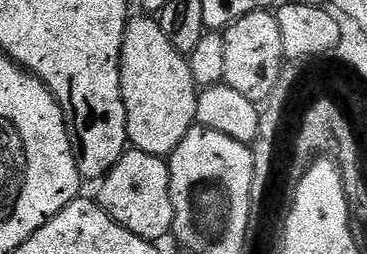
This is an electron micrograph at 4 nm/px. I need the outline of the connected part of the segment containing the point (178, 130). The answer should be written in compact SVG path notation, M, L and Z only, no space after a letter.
M131 18L126 24L120 77L126 106L126 137L129 146L149 155L169 157L196 125L196 101L199 88L192 81L187 56L172 49L157 18Z

